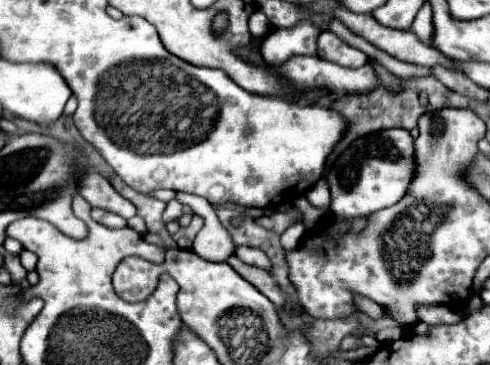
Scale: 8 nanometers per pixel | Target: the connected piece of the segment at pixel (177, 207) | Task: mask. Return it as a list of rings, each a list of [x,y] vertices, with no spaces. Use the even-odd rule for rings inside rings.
[[[172,199],[172,201],[168,203],[168,207],[166,207],[164,215],[162,215],[162,221],[164,221],[164,223],[170,223],[172,219],[182,217],[184,213],[192,213],[192,211],[190,211],[186,205],[182,205],[182,203],[178,203],[176,199]]]

